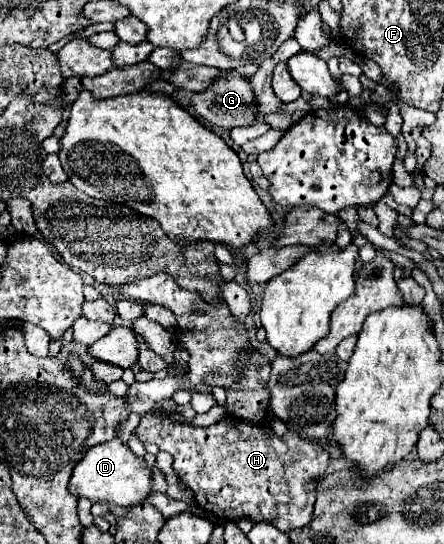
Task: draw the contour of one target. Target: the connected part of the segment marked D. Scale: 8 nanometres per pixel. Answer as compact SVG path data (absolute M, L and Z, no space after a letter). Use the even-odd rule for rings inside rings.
M112 439L104 445L96 445L74 467L70 477L70 491L78 497L86 497L92 503L110 501L120 507L132 507L142 503L152 493L152 469L142 457L136 457L126 443Z

